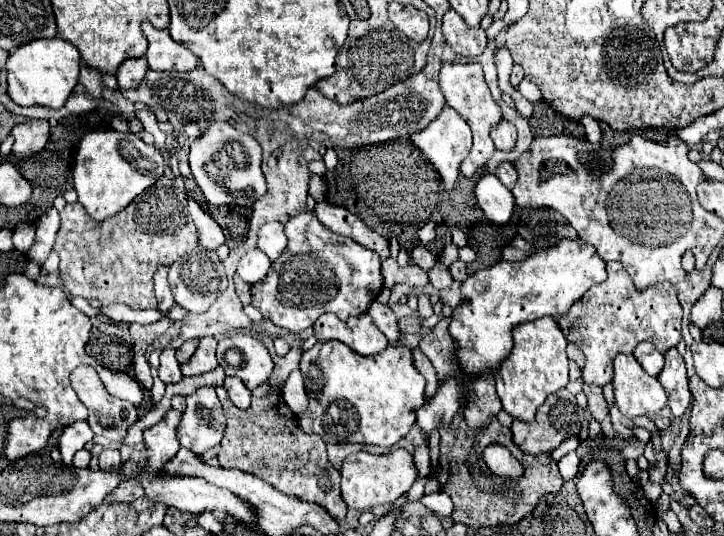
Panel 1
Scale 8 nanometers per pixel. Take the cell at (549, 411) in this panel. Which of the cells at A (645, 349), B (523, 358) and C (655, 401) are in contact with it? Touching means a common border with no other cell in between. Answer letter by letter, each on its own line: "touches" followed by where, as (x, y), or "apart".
A: apart
B: touches (539, 407)
C: apart

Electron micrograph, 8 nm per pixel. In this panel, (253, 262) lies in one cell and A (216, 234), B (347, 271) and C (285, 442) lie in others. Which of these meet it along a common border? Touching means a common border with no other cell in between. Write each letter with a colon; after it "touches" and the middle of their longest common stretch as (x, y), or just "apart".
A: apart
B: touches (265, 275)
C: apart

